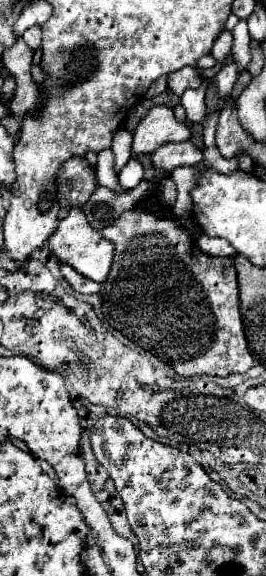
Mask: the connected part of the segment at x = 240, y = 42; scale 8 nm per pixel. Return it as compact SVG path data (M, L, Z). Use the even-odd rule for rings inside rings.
M240 19L238 25L234 27L232 31L234 35L234 41L232 41L232 59L236 61L238 65L238 71L244 71L250 63L250 35L248 35L248 27L246 27L246 21Z

